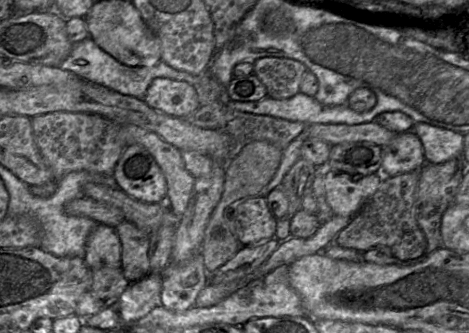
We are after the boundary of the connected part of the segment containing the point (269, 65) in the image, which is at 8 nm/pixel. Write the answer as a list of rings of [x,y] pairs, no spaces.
[[[263,57],[254,61],[253,73],[265,85],[268,96],[288,99],[300,92],[306,70],[303,63],[294,59]]]

